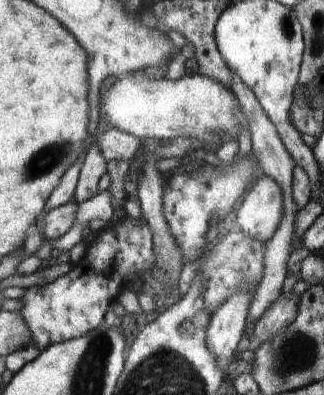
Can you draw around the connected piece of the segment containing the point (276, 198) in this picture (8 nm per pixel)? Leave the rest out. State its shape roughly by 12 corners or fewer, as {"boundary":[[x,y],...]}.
{"boundary":[[261,174],[243,196],[235,226],[262,244],[283,217],[283,193]]}

